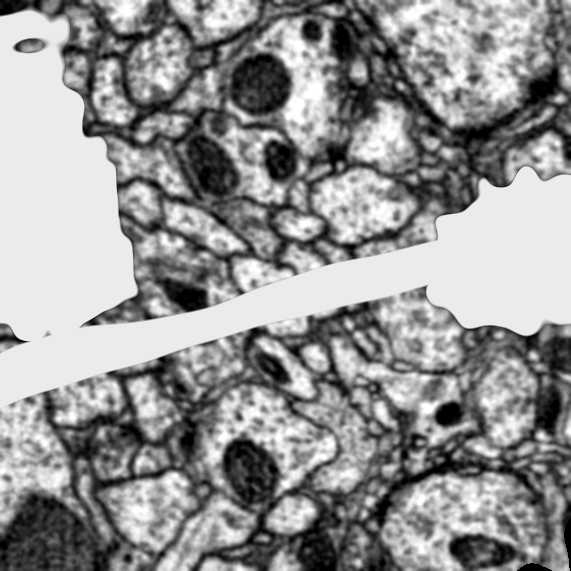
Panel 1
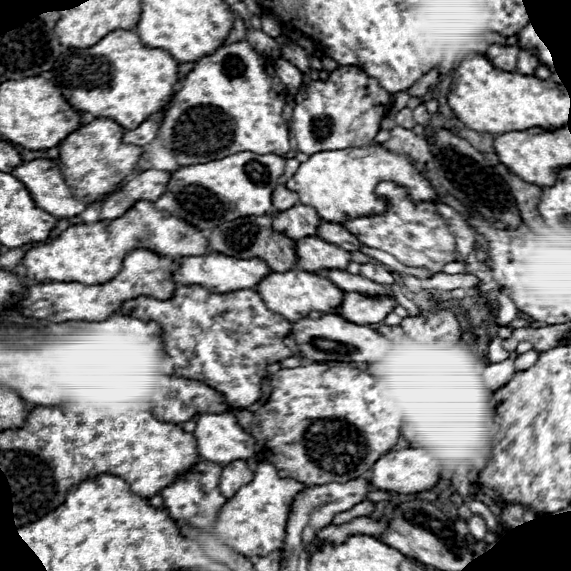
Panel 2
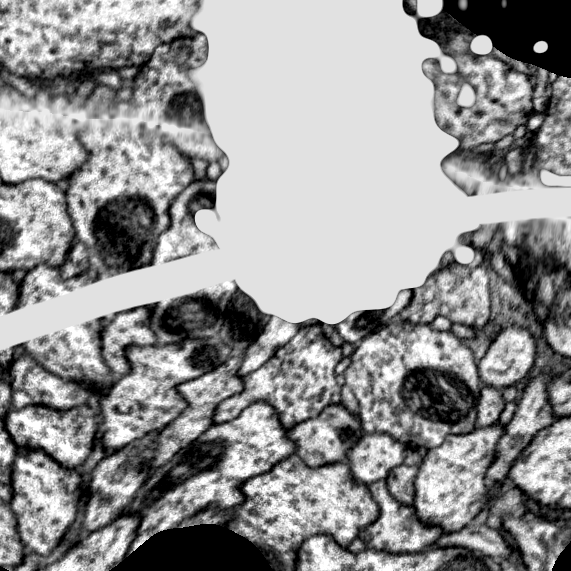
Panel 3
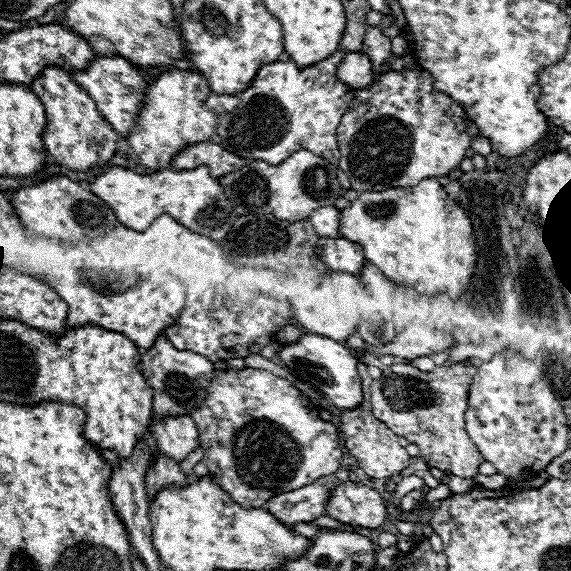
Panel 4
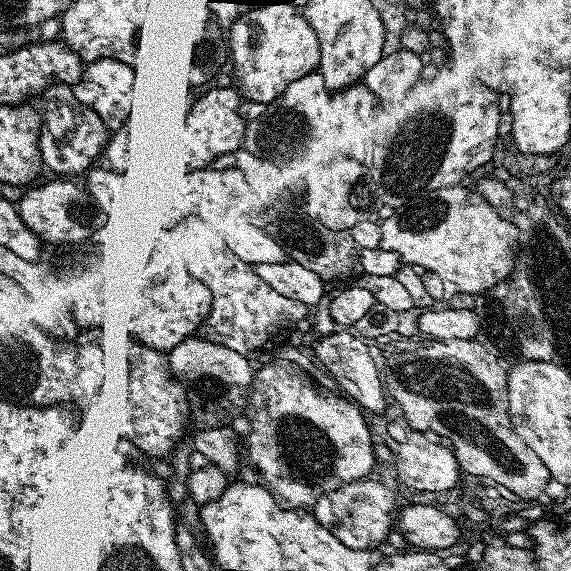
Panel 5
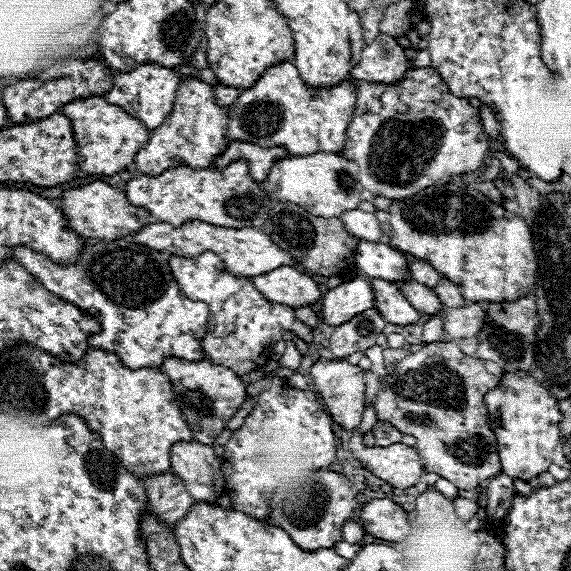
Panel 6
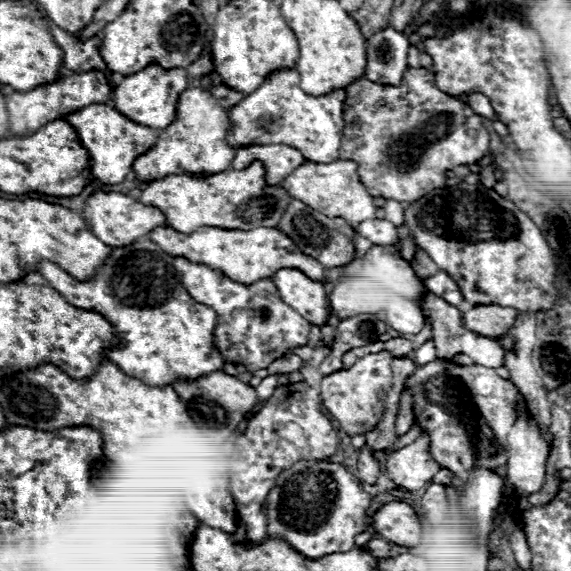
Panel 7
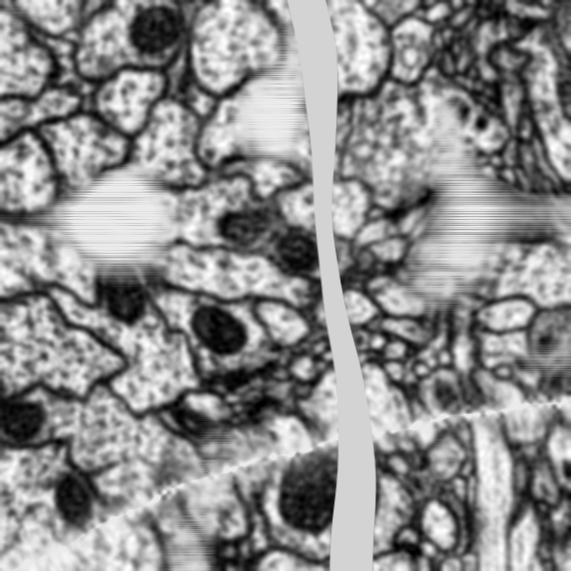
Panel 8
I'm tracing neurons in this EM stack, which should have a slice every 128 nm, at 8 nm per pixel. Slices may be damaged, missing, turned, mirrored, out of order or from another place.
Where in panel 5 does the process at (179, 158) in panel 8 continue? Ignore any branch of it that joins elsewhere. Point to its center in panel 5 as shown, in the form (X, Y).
(212, 129)

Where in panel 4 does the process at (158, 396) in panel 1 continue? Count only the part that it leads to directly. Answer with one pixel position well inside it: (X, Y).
(177, 438)

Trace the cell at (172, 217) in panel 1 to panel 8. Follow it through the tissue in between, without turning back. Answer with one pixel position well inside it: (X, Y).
(290, 329)

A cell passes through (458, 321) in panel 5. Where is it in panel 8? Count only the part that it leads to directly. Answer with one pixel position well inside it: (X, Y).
(510, 314)

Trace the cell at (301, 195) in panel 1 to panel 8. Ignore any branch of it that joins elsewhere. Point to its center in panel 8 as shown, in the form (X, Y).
(390, 250)

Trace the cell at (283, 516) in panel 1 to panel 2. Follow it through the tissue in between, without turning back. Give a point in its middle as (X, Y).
(404, 470)

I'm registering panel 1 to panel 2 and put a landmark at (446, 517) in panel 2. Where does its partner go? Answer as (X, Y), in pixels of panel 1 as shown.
(344, 569)

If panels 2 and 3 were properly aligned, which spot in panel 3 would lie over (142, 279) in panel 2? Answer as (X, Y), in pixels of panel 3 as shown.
(198, 403)

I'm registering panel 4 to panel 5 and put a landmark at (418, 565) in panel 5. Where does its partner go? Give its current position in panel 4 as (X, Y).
(368, 548)

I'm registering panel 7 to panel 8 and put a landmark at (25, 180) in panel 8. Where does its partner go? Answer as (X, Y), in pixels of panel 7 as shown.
(62, 174)

